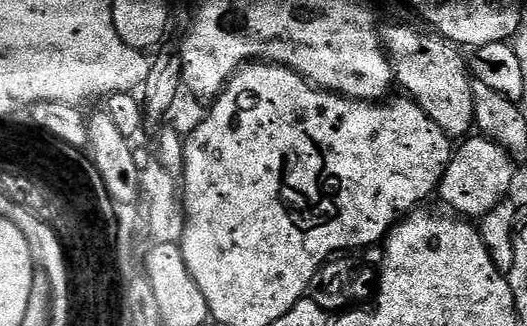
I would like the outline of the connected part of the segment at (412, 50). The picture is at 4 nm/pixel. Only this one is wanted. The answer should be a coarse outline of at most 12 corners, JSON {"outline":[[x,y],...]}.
{"outline":[[398,22],[384,47],[397,83],[447,136],[475,127],[459,45]]}

